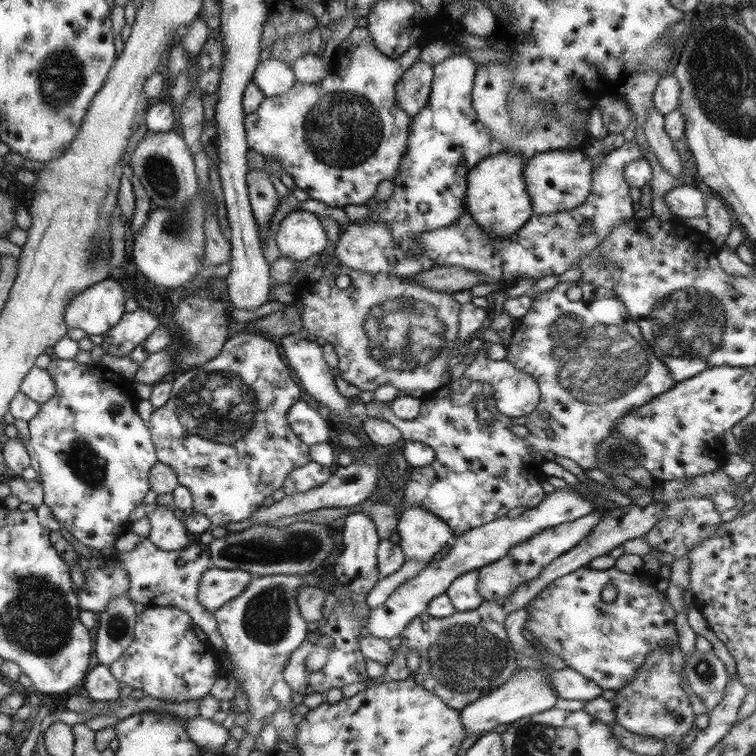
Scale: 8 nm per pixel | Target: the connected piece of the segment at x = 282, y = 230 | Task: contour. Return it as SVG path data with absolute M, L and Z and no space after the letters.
M300 209L286 214L280 222L275 240L281 257L296 261L321 254L327 246L325 231L319 219Z

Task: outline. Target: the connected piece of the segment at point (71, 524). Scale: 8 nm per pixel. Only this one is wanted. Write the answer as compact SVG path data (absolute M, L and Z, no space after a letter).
M53 358L46 366L46 371L53 379L55 385L54 395L47 402L39 405L37 414L28 422L28 442L31 448L33 448L34 454L37 456L39 465L38 475L39 480L41 480L42 503L50 508L51 516L57 521L59 527L65 528L80 545L100 552L102 550L114 549L118 537L122 536L129 529L131 525L131 522L128 521L129 512L139 505L141 499L145 496L148 490L147 477L149 469L158 461L146 423L139 419L139 415L135 411L137 396L134 393L133 382L132 380L121 377L106 367L95 364L86 365L85 363L76 363L73 359L59 360Z

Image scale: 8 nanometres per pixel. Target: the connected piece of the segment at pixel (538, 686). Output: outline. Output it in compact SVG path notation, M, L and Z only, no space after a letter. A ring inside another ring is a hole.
M517 669L512 677L485 696L471 701L459 713L459 722L465 736L482 734L493 730L499 724L511 724L516 720L533 716L535 713L546 711L554 706L557 700L554 690L546 680L547 670Z

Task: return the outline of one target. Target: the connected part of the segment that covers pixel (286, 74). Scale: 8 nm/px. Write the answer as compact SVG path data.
M269 58L257 64L251 83L257 86L265 98L271 98L287 92L295 82L291 67L281 60Z

